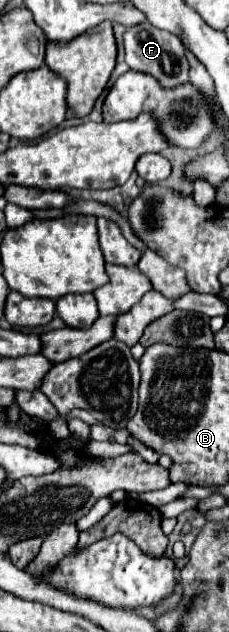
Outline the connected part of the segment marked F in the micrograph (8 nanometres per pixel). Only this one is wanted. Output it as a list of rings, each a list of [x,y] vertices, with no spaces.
[[[148,21],[132,25],[124,31],[124,53],[126,53],[126,63],[132,71],[152,75],[164,89],[174,89],[188,81],[188,61],[180,39],[170,31],[152,27]]]

